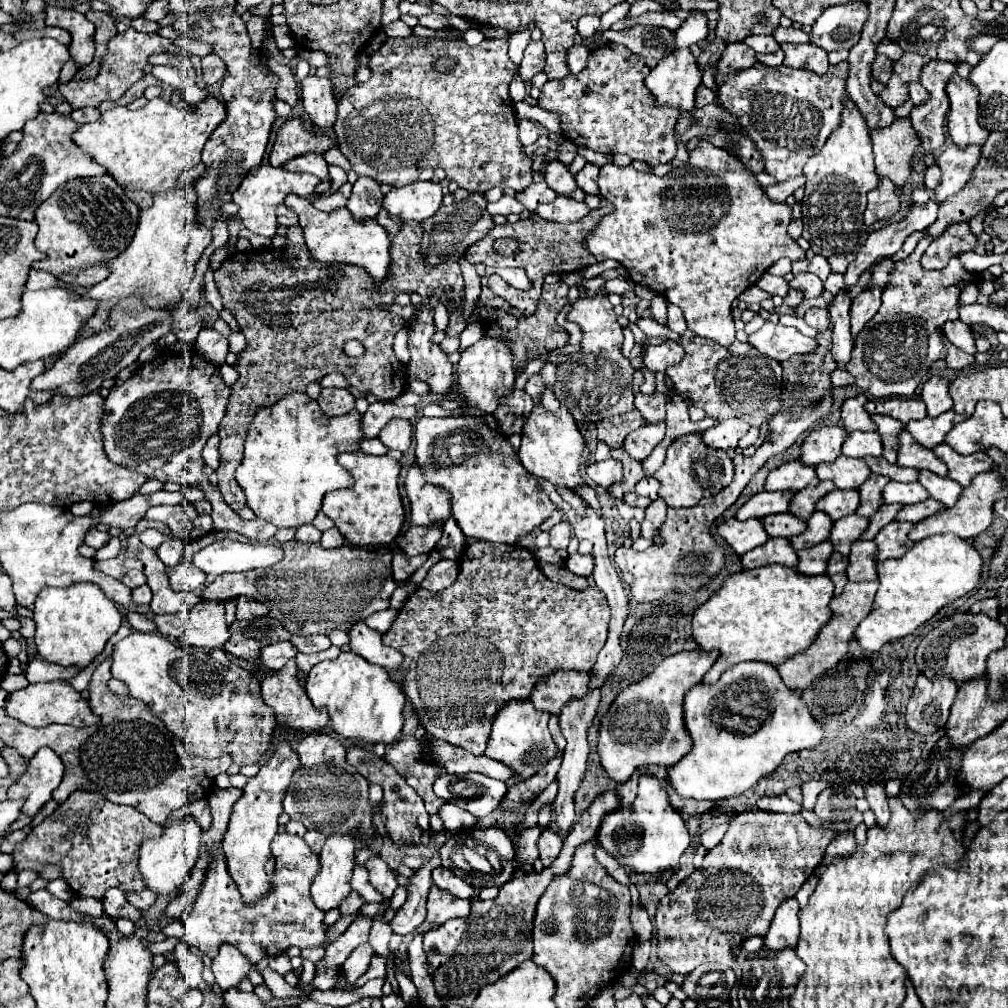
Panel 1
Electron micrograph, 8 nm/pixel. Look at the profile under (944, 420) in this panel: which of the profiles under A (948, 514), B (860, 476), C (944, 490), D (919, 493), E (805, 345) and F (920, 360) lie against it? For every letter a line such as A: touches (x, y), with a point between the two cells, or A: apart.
A: apart
B: apart
C: apart
D: apart
E: apart
F: apart

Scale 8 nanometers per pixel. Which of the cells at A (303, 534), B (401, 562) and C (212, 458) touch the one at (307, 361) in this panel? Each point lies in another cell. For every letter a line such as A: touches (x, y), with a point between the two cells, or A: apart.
A: apart
B: apart
C: touches (218, 452)

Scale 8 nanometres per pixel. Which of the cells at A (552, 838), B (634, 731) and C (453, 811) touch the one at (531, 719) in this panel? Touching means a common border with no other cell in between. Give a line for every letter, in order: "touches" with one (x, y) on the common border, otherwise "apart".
A: apart
B: apart
C: apart

